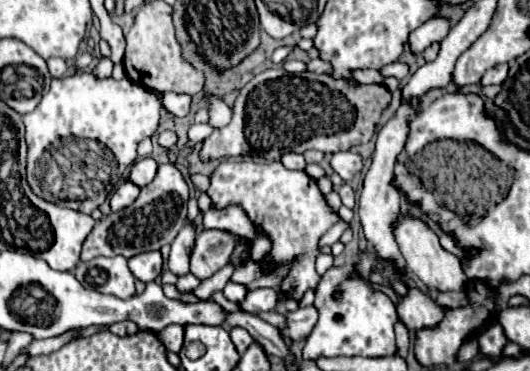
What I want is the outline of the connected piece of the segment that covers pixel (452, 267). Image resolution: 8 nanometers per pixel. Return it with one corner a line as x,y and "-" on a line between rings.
399,217
395,227
395,239
399,243
399,249
407,261
409,271
431,291
465,291
467,289
467,277
461,269
459,257
447,253
439,245
439,237
417,219
403,219

